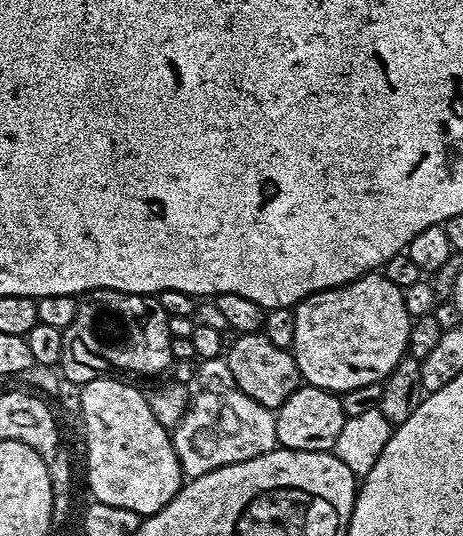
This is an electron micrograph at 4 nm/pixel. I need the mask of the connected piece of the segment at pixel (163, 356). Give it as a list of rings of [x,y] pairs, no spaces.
[[[113,289],[87,291],[78,296],[77,317],[69,325],[63,341],[82,345],[88,356],[96,355],[103,363],[119,371],[144,371],[147,375],[166,372],[171,358],[171,334],[165,309],[154,295],[134,295]]]

